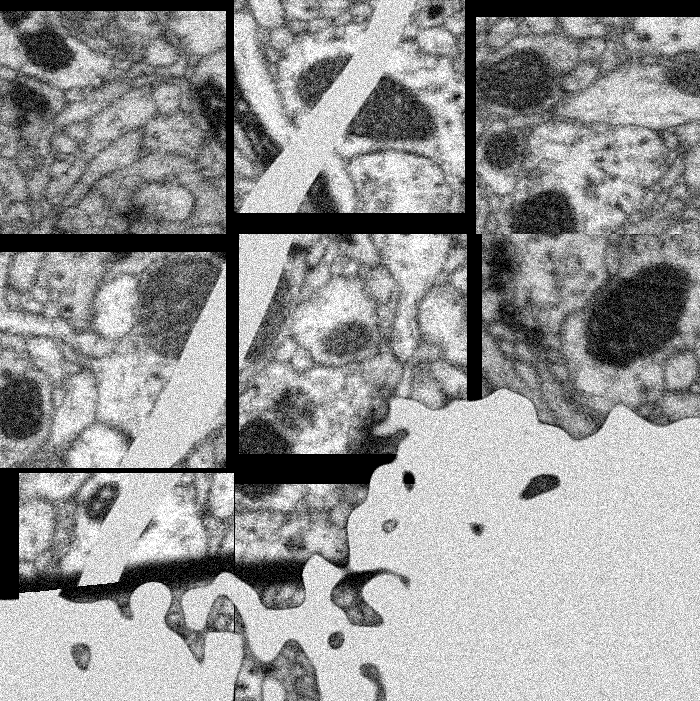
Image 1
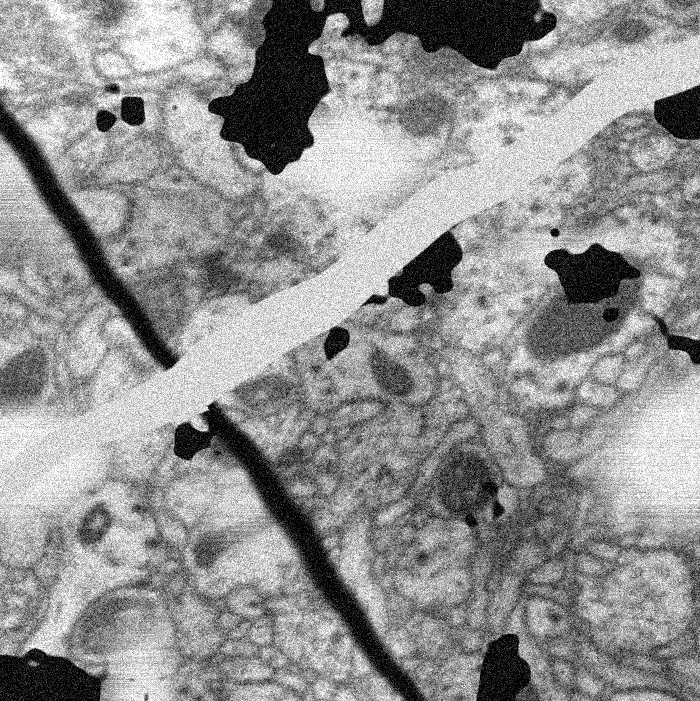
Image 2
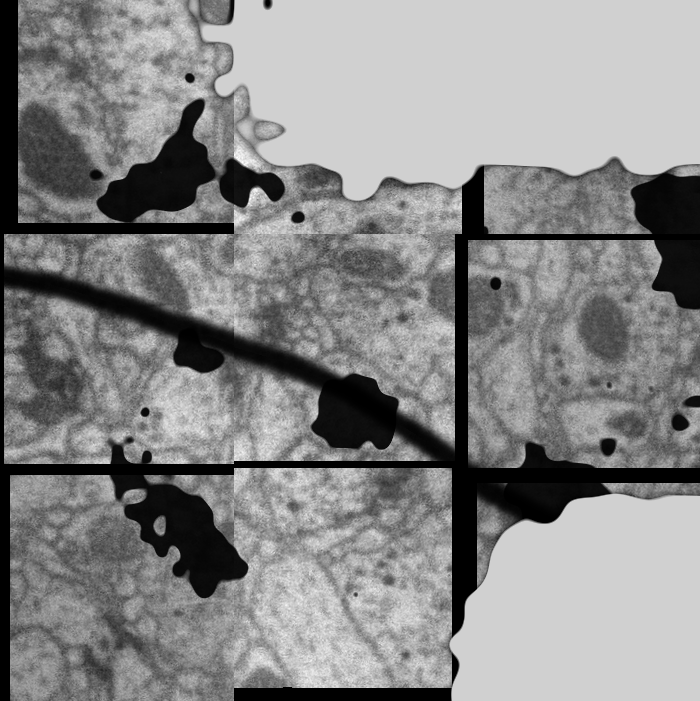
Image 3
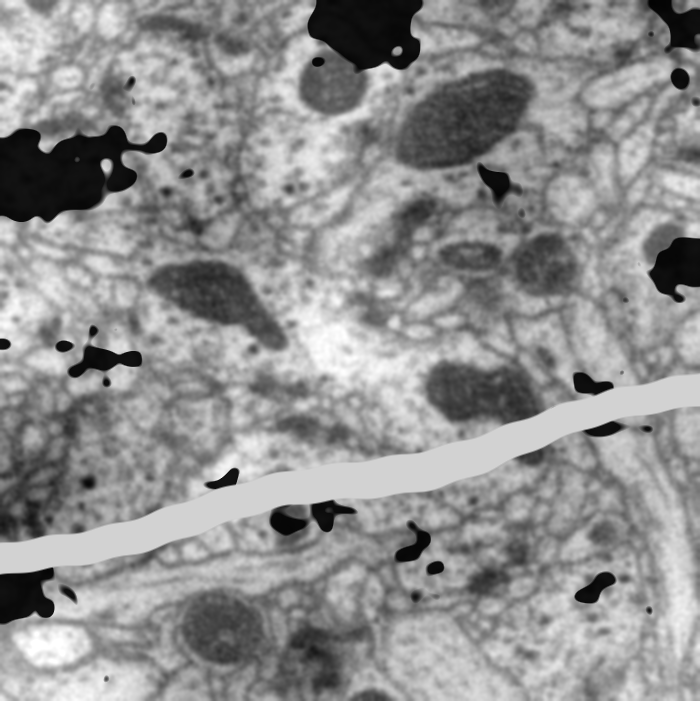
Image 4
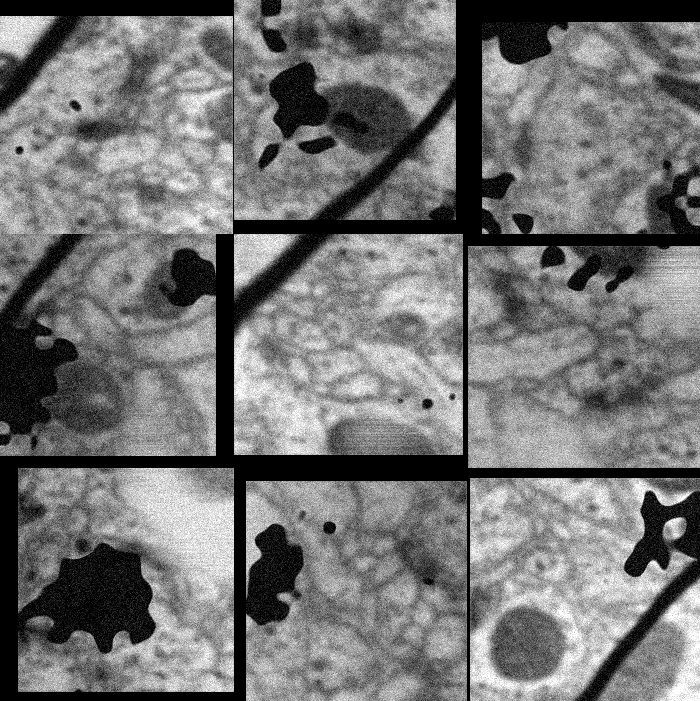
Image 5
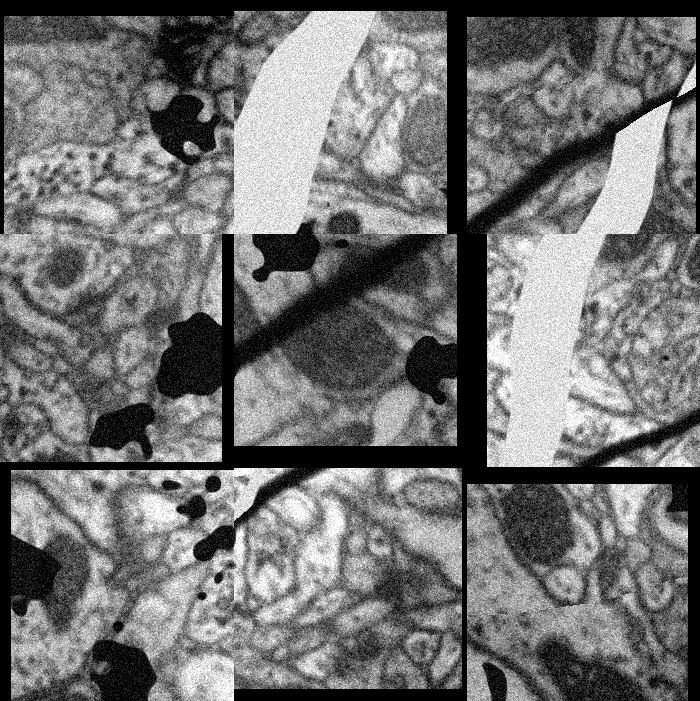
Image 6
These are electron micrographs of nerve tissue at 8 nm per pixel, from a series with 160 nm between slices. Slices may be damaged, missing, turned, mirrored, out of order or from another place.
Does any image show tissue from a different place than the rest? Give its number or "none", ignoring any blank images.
6

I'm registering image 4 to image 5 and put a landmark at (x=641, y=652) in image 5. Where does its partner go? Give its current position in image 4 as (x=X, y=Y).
(x=480, y=102)

